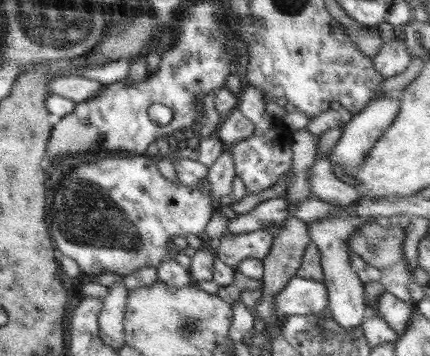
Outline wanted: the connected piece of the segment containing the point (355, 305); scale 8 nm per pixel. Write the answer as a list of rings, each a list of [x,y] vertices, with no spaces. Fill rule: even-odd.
[[[342,214],[340,217],[332,216],[322,217],[316,221],[308,221],[307,234],[310,242],[314,243],[321,255],[321,266],[323,268],[324,281],[328,288],[328,306],[332,312],[332,319],[336,319],[338,324],[346,329],[352,329],[356,325],[362,324],[364,317],[364,283],[360,277],[354,273],[350,267],[349,241],[357,232],[356,228],[361,228],[371,222],[381,222],[377,220],[366,219],[366,217],[350,217]]]

